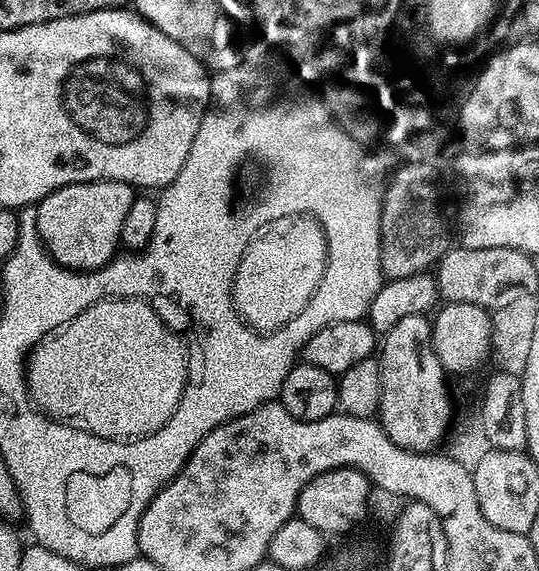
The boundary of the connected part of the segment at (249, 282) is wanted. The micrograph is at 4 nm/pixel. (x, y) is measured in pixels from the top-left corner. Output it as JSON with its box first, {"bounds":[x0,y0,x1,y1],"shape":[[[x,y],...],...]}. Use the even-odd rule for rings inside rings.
{"bounds":[232,216,327,334],"shape":[[[282,216],[265,222],[247,240],[233,281],[232,301],[238,316],[261,334],[278,331],[307,307],[326,265],[327,239],[313,216]]]}

